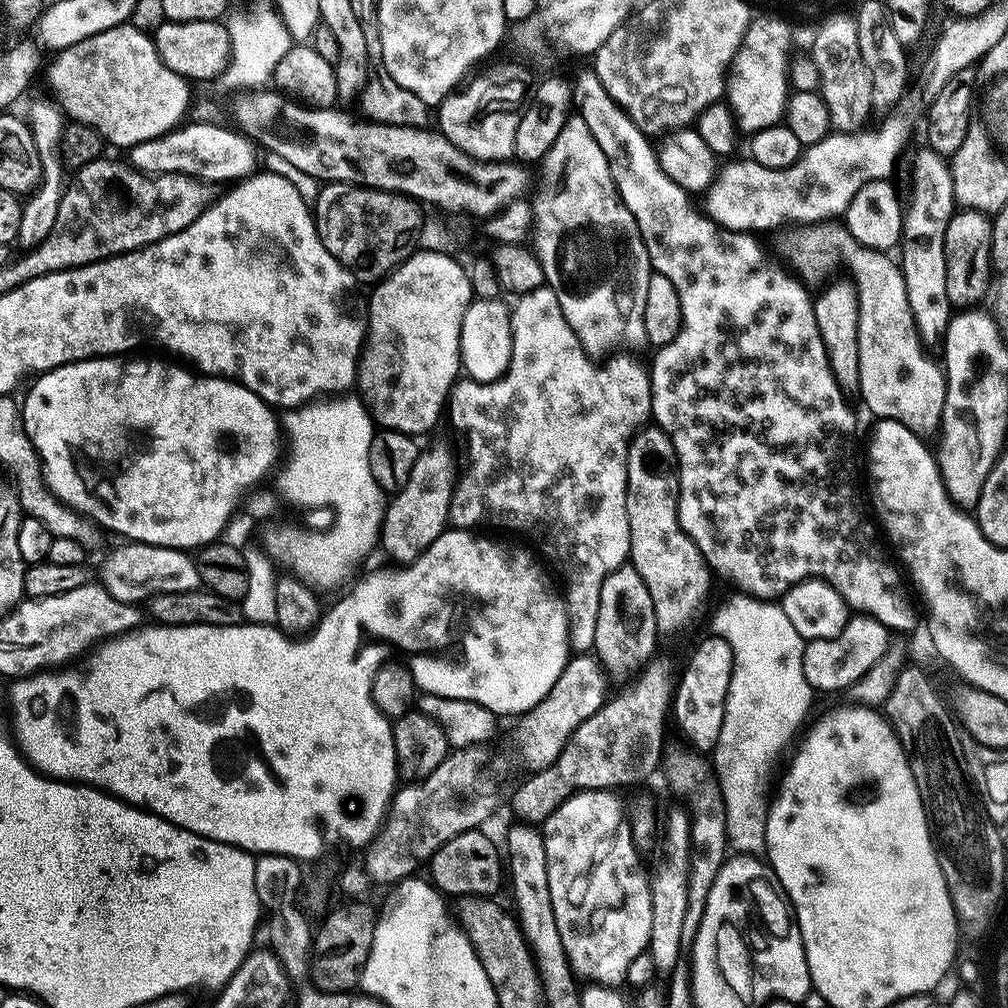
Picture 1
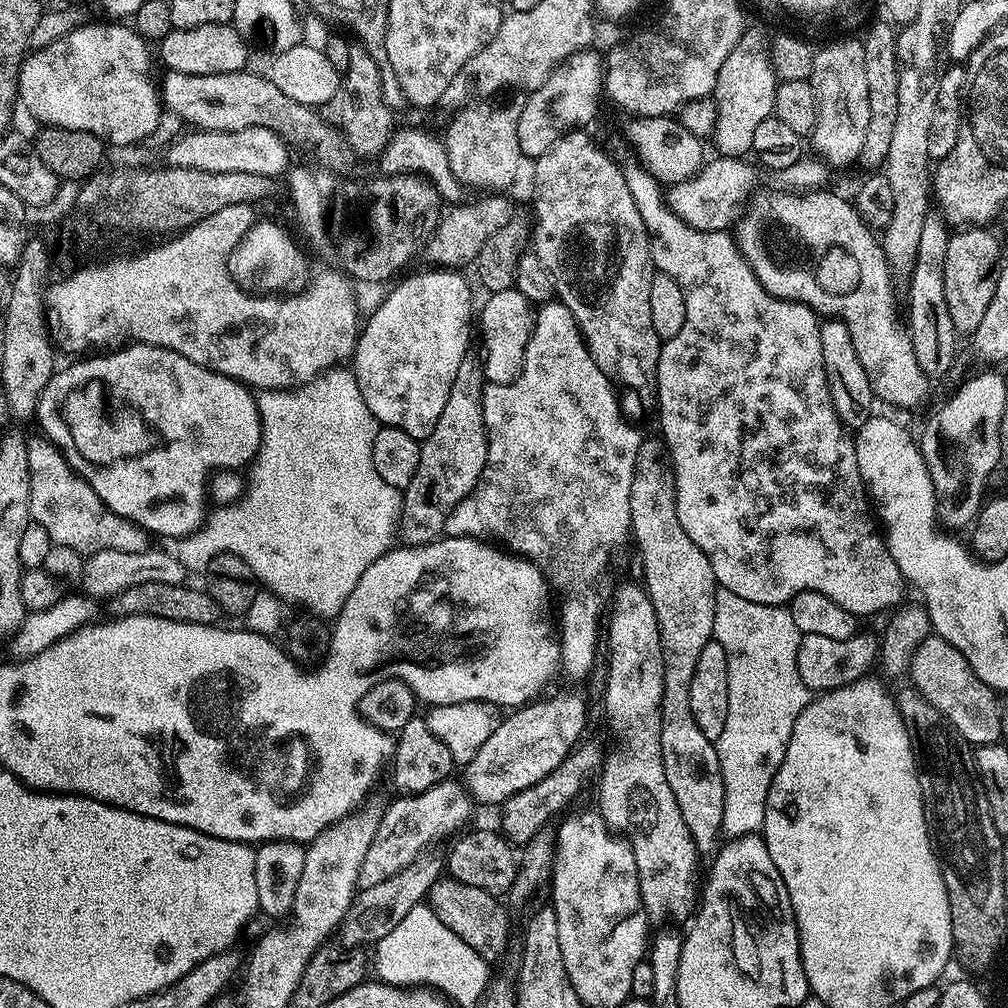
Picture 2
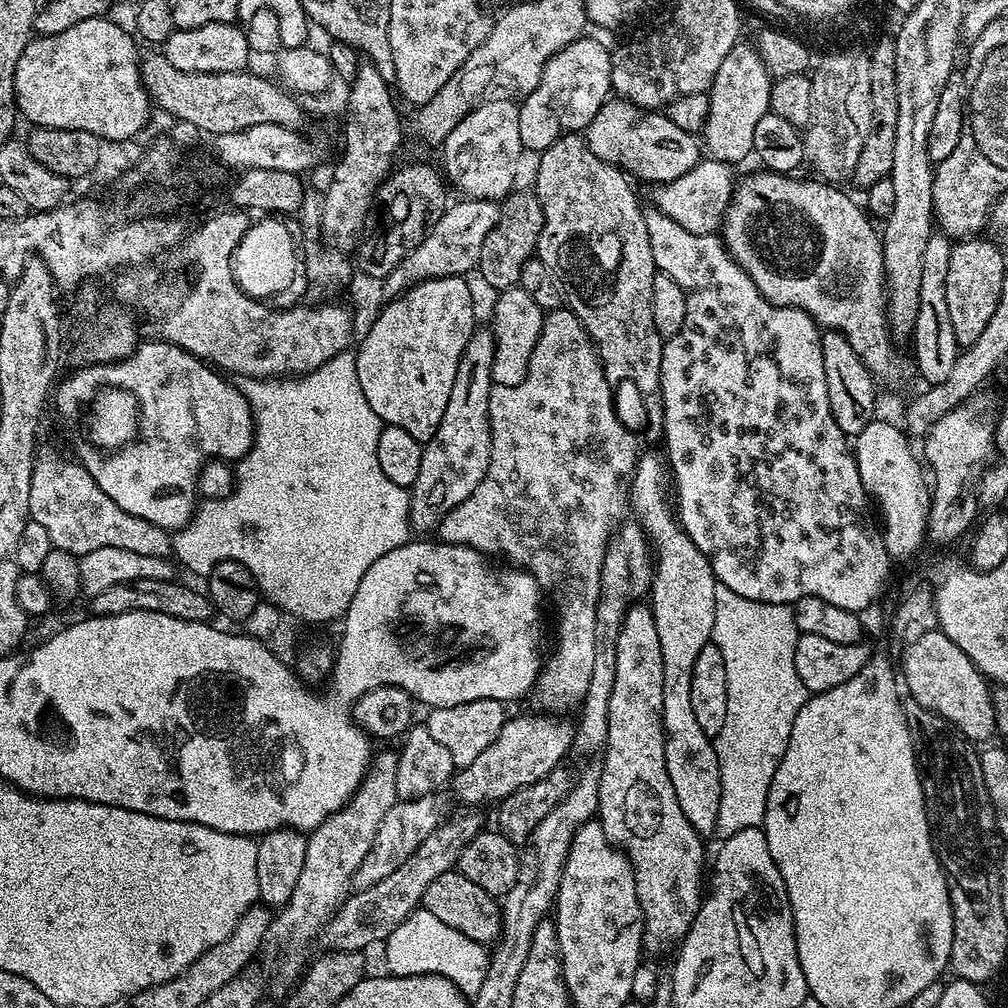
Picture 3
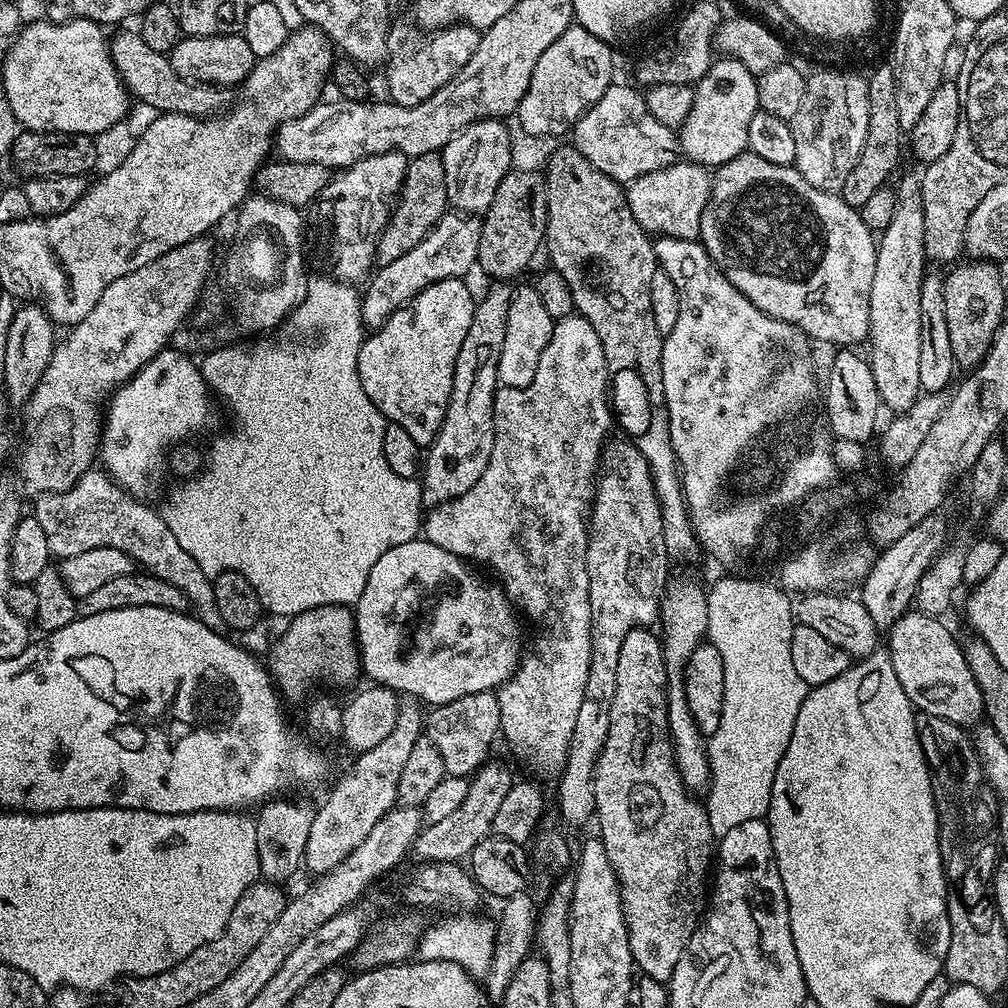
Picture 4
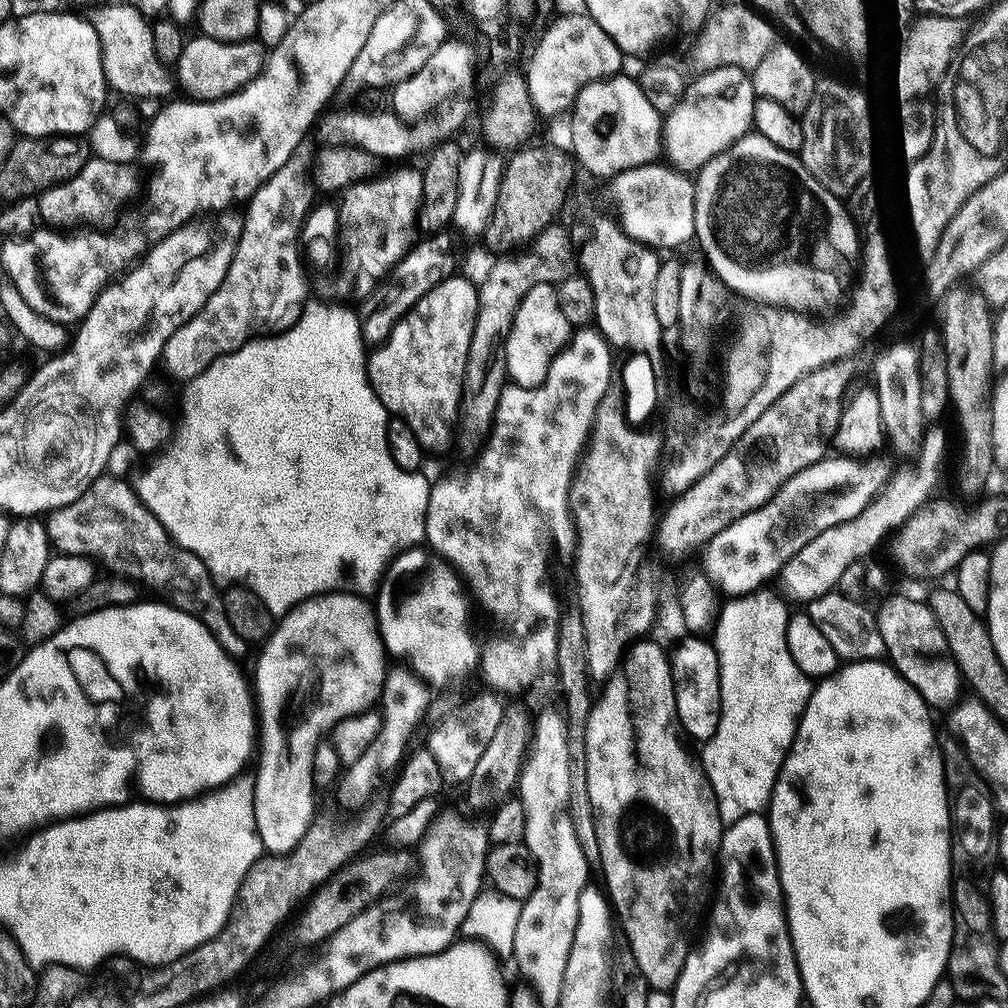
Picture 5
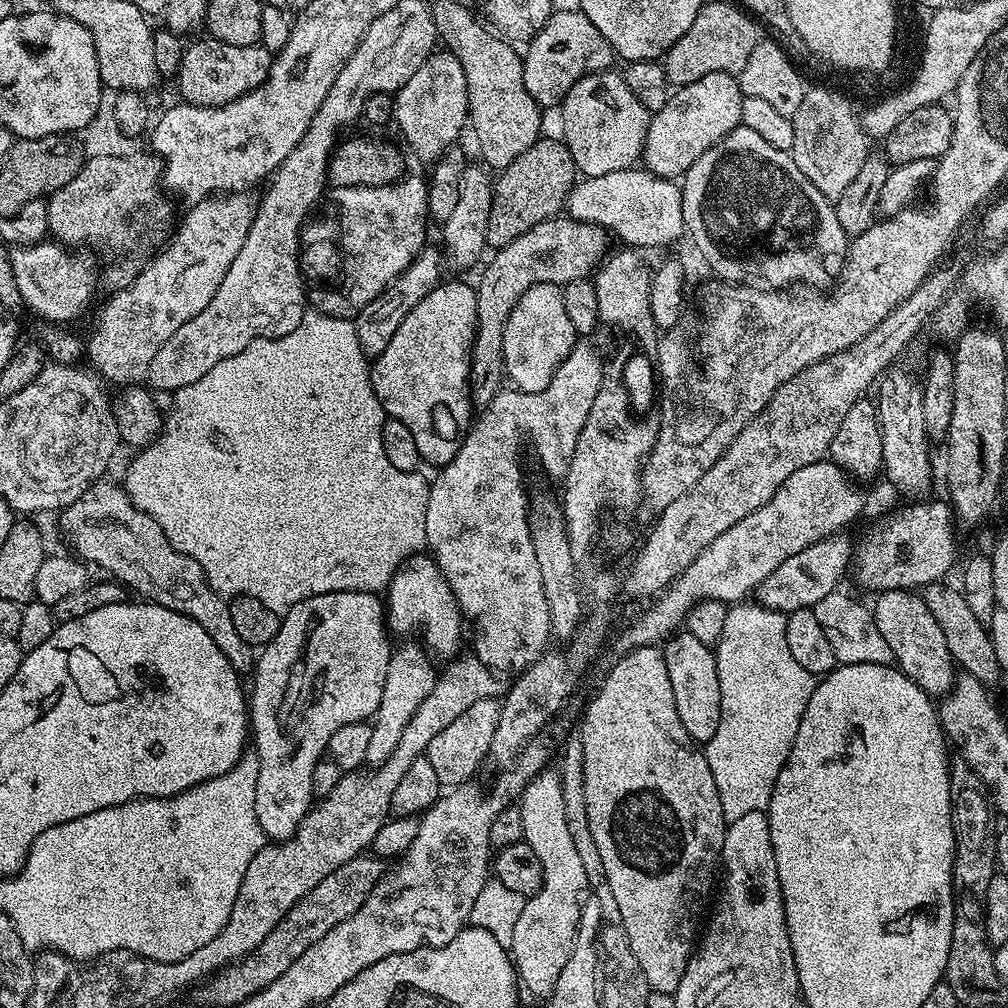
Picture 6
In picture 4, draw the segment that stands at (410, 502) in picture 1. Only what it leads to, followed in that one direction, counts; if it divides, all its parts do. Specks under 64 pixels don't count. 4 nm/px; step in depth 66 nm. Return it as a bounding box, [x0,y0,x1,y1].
[420,282,514,510]

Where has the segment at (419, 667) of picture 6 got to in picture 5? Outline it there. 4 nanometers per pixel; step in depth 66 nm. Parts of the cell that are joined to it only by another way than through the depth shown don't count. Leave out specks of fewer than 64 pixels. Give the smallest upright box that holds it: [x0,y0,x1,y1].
[336,671,433,809]

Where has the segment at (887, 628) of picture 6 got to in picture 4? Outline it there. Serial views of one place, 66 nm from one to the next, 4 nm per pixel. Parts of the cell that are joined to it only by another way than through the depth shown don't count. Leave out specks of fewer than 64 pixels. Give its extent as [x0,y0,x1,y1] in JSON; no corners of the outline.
[886,610,984,726]

